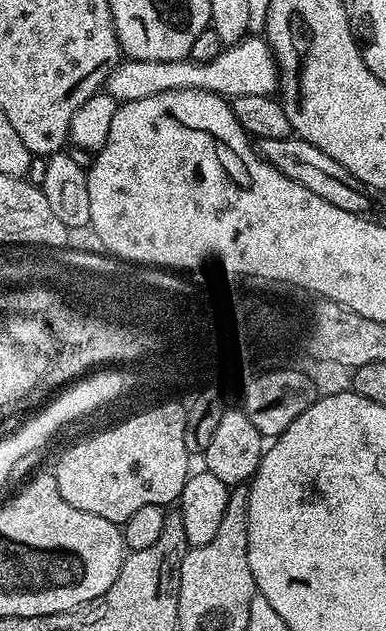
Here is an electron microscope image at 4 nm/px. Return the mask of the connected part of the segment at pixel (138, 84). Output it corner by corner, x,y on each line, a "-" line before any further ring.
247,35
241,41
225,46
208,63
199,61
135,61
123,60
108,75
105,92
115,97
115,102
148,99
148,95
160,95
160,91
177,89
203,89
209,93
233,99
240,95
264,95
274,97
279,92
278,64
265,36

